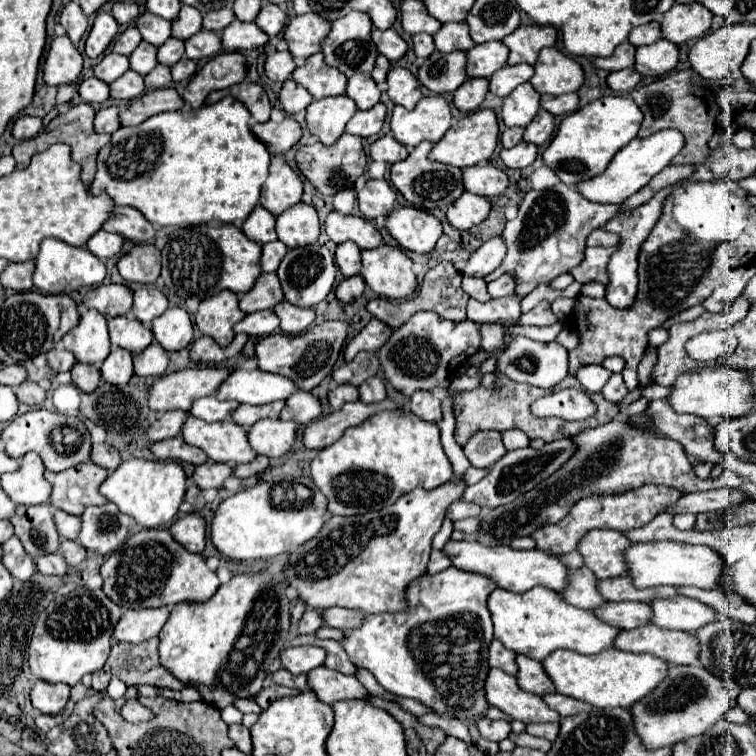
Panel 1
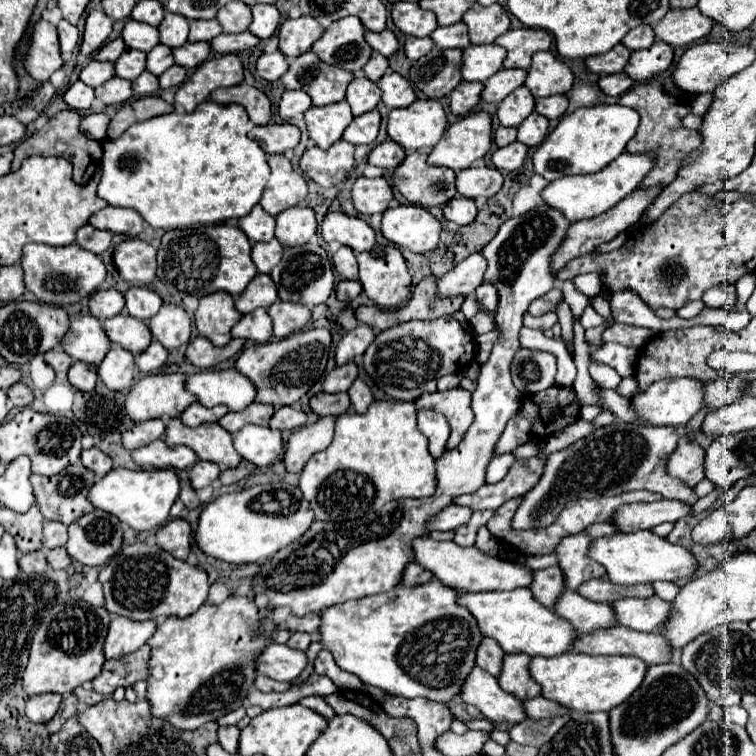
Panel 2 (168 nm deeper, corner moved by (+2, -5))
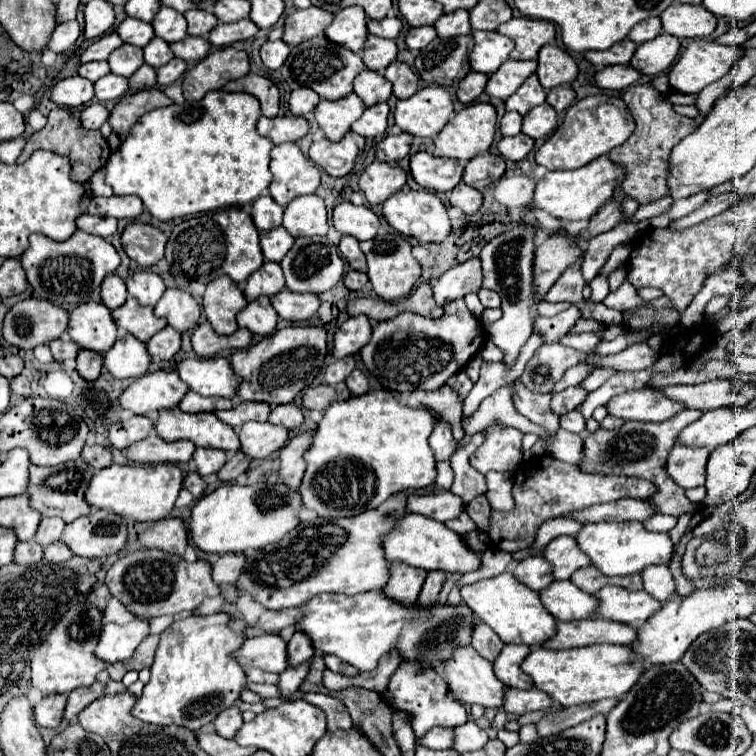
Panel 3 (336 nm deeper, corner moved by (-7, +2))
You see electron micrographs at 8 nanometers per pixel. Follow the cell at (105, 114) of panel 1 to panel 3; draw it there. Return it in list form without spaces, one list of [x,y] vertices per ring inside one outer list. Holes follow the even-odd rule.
[[[93,102],[81,112],[81,124],[87,130],[99,130],[107,122],[107,118],[109,118],[109,110],[99,102]]]

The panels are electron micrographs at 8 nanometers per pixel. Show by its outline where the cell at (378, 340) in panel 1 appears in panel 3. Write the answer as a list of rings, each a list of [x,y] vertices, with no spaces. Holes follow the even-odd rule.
[[[353,316],[349,320],[345,320],[333,340],[333,356],[345,358],[349,354],[359,354],[359,350],[363,346],[369,344],[371,340],[371,320],[367,316]]]

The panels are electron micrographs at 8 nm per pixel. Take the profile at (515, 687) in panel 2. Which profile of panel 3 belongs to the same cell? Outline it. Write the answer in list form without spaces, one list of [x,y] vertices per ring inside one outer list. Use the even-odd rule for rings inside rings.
[[[505,644],[497,660],[493,662],[495,674],[505,686],[519,688],[519,690],[531,690],[533,680],[521,670],[521,662],[527,658],[531,648],[525,648],[525,644]]]

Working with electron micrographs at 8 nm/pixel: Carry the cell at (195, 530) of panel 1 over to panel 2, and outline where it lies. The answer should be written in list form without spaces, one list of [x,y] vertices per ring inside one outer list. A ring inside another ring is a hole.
[[[174,519],[156,531],[156,545],[168,551],[176,559],[188,557],[190,539],[192,539],[192,529],[184,519]]]

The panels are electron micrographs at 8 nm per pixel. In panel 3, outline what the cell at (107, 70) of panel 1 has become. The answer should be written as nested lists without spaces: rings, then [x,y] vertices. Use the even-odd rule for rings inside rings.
[[[87,62],[79,68],[79,76],[83,78],[89,78],[91,82],[97,82],[101,76],[109,74],[109,64],[107,62]]]

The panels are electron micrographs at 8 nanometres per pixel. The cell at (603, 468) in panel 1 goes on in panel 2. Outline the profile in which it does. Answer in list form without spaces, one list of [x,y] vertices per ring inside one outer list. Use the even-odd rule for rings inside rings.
[[[622,421],[592,431],[574,445],[548,457],[540,483],[536,483],[536,487],[528,491],[528,495],[524,495],[524,501],[514,515],[512,527],[542,529],[558,517],[560,509],[570,499],[618,495],[634,489],[646,489],[652,493],[660,493],[664,499],[676,499],[694,505],[698,499],[694,491],[690,487],[684,487],[682,481],[666,475],[664,471],[668,455],[676,449],[678,439],[680,435],[676,427],[646,427]]]

